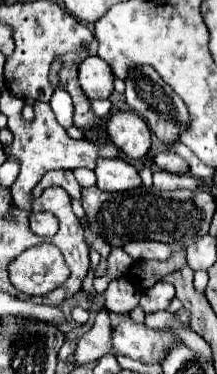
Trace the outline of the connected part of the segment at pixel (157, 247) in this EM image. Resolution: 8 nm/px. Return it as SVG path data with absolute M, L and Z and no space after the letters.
M129 242L121 244L121 248L133 258L133 260L167 260L172 254L169 244L161 242Z

